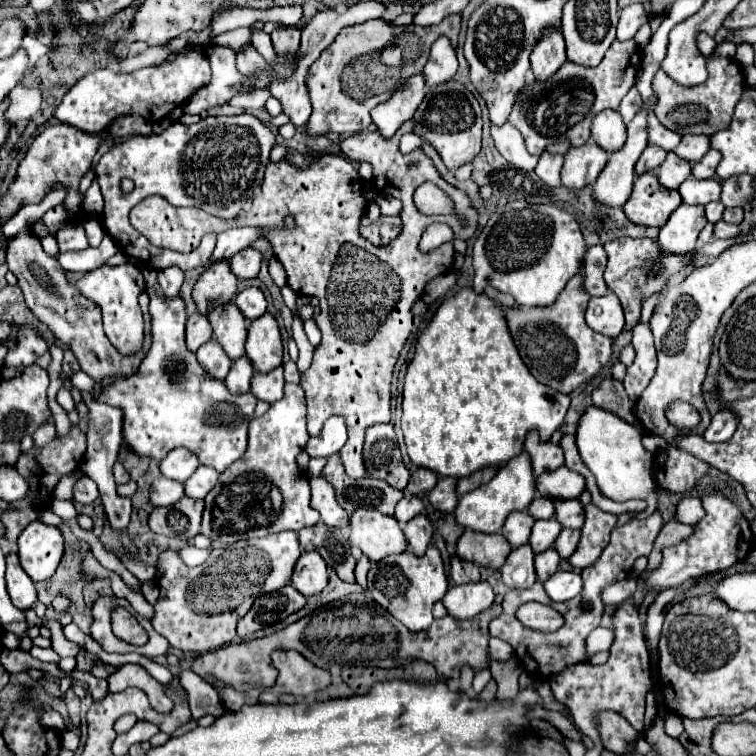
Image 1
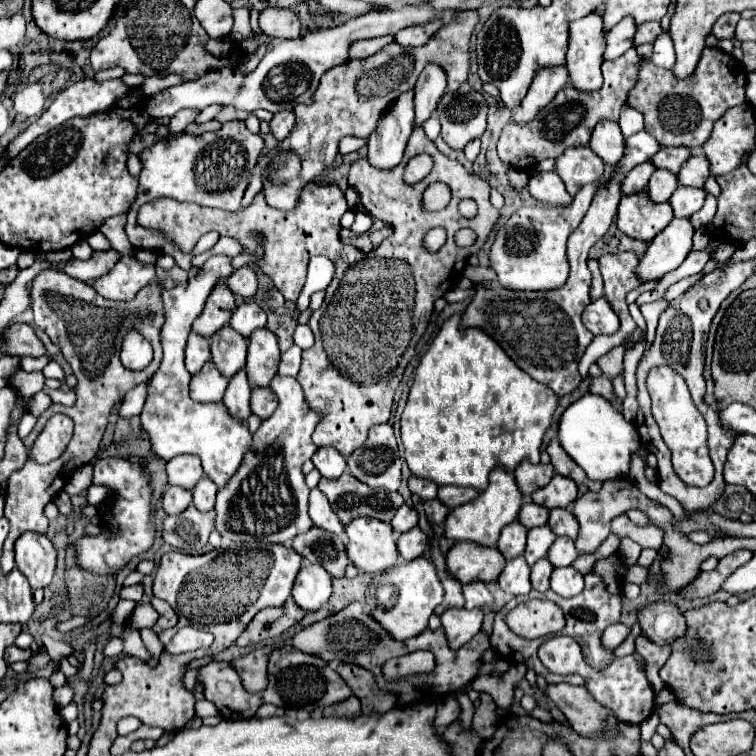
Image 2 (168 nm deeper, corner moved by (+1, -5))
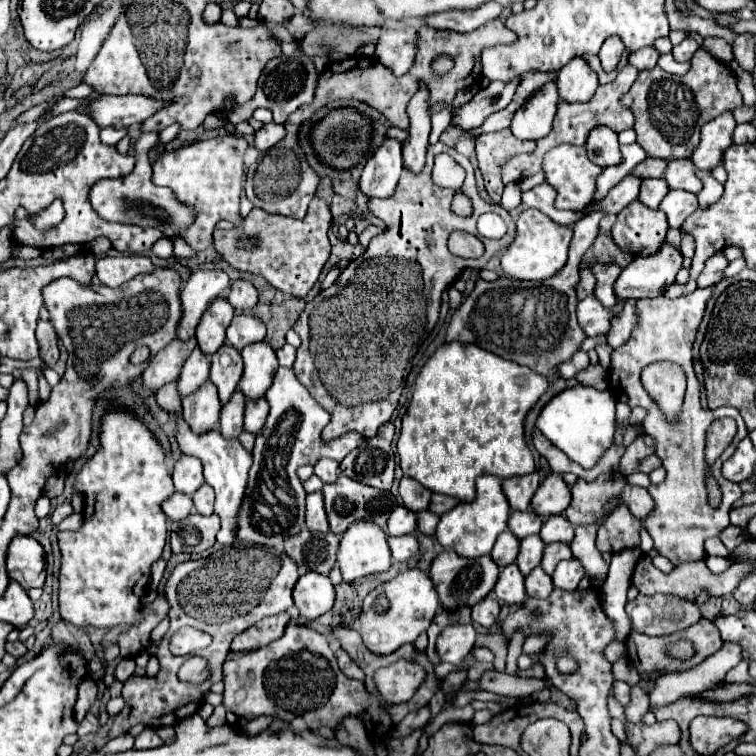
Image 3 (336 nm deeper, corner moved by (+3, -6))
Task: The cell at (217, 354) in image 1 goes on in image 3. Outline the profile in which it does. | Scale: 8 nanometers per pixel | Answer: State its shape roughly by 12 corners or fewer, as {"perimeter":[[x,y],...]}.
{"perimeter":[[206,381],[182,399],[182,417],[196,435],[218,427],[216,387]]}

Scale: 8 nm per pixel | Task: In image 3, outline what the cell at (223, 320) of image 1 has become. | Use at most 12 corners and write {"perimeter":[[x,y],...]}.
{"perimeter":[[230,343],[212,355],[210,381],[222,405],[242,377],[242,355]]}

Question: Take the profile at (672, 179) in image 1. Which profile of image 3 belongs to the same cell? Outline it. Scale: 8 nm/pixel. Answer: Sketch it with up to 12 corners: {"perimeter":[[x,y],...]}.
{"perimeter":[[644,179],[638,201],[658,209],[668,193],[664,179]]}

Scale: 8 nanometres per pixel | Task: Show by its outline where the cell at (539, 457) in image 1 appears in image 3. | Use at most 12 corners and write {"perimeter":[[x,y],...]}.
{"perimeter":[[538,473],[502,481],[514,511],[526,511],[540,485]]}

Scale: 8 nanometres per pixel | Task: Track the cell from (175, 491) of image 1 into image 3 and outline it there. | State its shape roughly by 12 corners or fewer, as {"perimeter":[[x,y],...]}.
{"perimeter":[[174,493],[162,503],[172,521],[186,519],[192,511],[192,499]]}

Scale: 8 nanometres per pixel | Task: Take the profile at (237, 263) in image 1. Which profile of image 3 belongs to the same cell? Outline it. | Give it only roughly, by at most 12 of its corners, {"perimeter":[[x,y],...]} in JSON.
{"perimeter":[[234,281],[228,295],[236,311],[248,311],[258,303],[250,281]]}

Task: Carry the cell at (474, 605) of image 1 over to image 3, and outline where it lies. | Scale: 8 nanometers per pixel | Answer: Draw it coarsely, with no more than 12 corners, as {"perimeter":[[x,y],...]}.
{"perimeter":[[450,625],[438,637],[440,661],[460,667],[472,651],[472,625]]}

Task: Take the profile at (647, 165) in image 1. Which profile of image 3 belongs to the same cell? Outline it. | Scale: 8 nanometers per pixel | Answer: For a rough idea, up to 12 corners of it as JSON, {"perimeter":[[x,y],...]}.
{"perimeter":[[628,175],[590,211],[618,215],[638,197],[640,179]]}

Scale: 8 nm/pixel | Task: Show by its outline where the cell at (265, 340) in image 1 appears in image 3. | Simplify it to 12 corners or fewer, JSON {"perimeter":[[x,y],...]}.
{"perimeter":[[268,343],[242,349],[238,389],[260,399],[270,389],[278,359]]}

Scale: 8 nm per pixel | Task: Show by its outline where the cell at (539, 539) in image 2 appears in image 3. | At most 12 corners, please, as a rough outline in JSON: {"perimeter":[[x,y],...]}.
{"perimeter":[[540,535],[520,541],[516,565],[528,575],[540,565],[544,541]]}

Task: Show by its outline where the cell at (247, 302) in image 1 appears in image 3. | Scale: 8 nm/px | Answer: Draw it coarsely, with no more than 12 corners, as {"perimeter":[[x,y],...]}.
{"perimeter":[[248,313],[234,315],[228,343],[242,351],[264,341],[266,327]]}

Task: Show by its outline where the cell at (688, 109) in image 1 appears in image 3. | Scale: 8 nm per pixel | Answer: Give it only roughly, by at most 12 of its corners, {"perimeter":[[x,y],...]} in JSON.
{"perimeter":[[700,47],[690,71],[640,71],[622,103],[648,157],[688,159],[702,125],[742,107]]}

